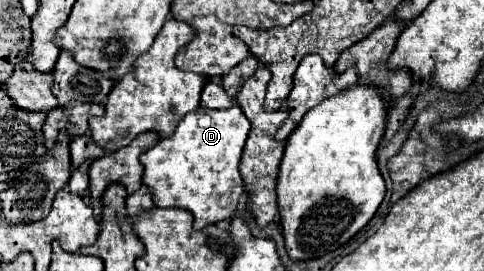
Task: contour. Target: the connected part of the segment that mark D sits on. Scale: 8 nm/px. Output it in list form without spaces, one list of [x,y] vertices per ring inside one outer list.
[[[238,104],[226,110],[194,110],[178,124],[176,132],[170,138],[160,140],[154,148],[140,156],[144,166],[142,184],[150,190],[150,196],[158,208],[184,208],[194,214],[194,228],[202,230],[208,224],[230,218],[244,194],[244,182],[238,172],[238,162],[244,150],[244,142],[250,132],[250,122],[244,118],[244,112]]]

